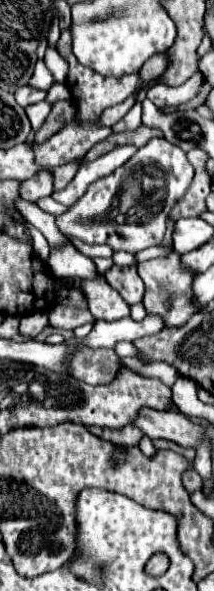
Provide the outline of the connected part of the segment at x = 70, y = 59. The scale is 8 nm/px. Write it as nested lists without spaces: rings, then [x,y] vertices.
[[[63,31],[59,41],[57,41],[57,51],[59,55],[69,63],[69,73],[67,73],[67,87],[71,89],[71,101],[75,105],[75,121],[63,125],[63,129],[59,129],[59,133],[55,133],[53,137],[49,137],[43,143],[35,143],[31,141],[31,149],[35,153],[35,163],[37,165],[67,165],[73,161],[79,161],[85,157],[85,153],[99,141],[107,139],[113,129],[111,127],[103,127],[99,123],[95,123],[101,113],[111,107],[117,105],[121,101],[125,101],[135,89],[141,89],[141,81],[139,75],[131,75],[131,77],[121,77],[121,79],[107,79],[97,75],[95,71],[83,67],[75,55],[71,53],[71,33]]]

